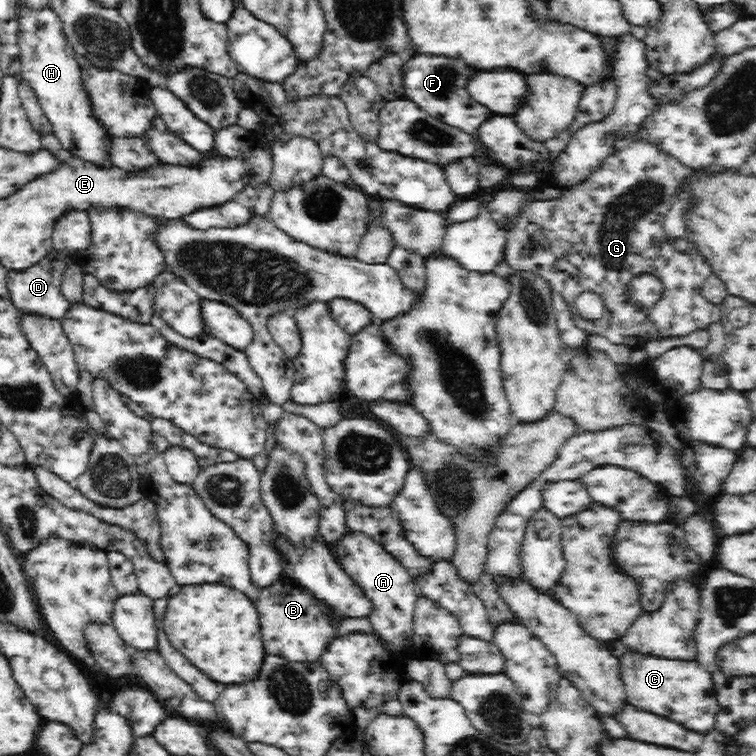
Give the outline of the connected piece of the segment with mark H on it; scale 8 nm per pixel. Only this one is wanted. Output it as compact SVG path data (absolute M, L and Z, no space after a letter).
M49 7L42 12L25 12L21 16L20 32L21 75L28 81L51 122L51 130L58 135L64 153L80 157L104 169L114 168L112 142L114 136L98 117L84 86L83 69L76 62L76 54L65 41L58 17Z

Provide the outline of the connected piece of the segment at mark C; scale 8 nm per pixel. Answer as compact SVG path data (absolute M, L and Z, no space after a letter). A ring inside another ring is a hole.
M626 652L622 656L622 680L626 686L626 698L632 706L644 712L654 712L658 716L664 716L668 720L676 720L682 726L708 734L716 726L716 716L720 714L720 700L716 692L714 678L708 670L700 668L698 662L680 662L680 660L668 660L668 658L646 658L640 654Z

